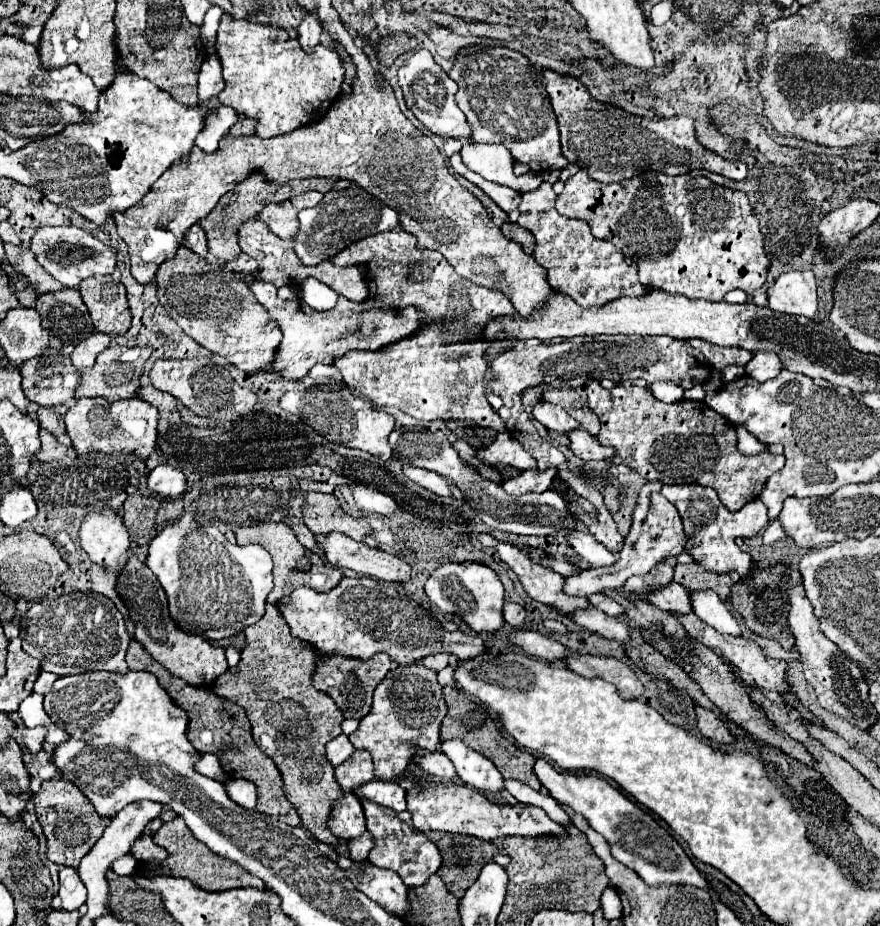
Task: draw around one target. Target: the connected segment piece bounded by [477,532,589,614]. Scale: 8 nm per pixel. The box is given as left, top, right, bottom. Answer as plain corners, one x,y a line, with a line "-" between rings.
481,532
481,534
477,534
477,538
479,538
479,542
483,544
483,546
493,546
495,550
497,550
497,554
499,554
499,558
517,574
517,578
521,580
521,584
523,584
523,588
525,588
525,592
533,598
533,600
537,600
537,602
543,602
543,604
547,604
547,606
551,606
553,610
557,610
559,614
573,614
575,610
587,610
587,606
589,606
589,602
587,602
587,598
579,598
579,596
569,596
569,594
565,594
563,592
563,584
565,584
565,578
561,576
561,574
557,574
557,572
553,572
551,568
545,568
545,566
541,566
539,562
535,562
533,558
529,558
523,550
519,550
517,546
511,546
511,544
507,544
507,542
501,542
501,540
497,540
497,538
493,538
491,534
485,534
485,532

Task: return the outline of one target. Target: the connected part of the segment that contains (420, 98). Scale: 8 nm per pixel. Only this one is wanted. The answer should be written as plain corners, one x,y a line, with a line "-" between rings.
415,50
405,60
405,64
399,68
399,86
403,90
407,108
427,130
443,138
469,138
471,130
467,126
465,114
459,110
455,102
457,84
445,74
445,70
433,60
433,56
427,50

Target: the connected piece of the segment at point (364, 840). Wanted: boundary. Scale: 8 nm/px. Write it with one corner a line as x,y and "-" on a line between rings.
365,832
363,836
355,838
349,842
349,854
351,854
351,860
359,862
359,860
367,860
367,854
369,850
373,848
373,840
371,840
371,834

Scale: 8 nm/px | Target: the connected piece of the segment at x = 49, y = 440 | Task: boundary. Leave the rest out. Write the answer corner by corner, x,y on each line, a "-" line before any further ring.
41,430
39,436
41,436
41,450
35,456
37,460
51,462
51,460
61,460
63,456
67,456
67,446
61,444
61,442
57,442
57,438
51,432

